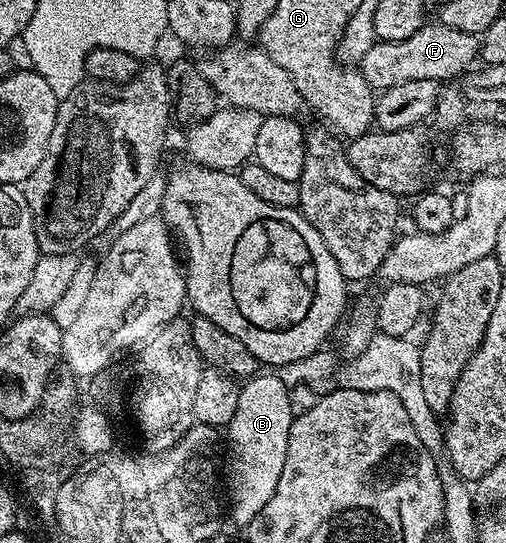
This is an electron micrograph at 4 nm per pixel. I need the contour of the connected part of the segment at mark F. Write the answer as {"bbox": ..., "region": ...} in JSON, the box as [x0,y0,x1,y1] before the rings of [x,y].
{"bbox":[360,23,480,91],"region":[[[427,23],[420,27],[420,31],[416,31],[416,35],[408,35],[408,39],[378,40],[372,51],[364,55],[360,71],[375,91],[381,91],[388,87],[396,87],[396,83],[408,83],[408,79],[432,79],[446,83],[449,77],[457,78],[465,74],[479,57],[480,41],[475,34],[456,31],[456,27],[448,27],[441,23]]]}

